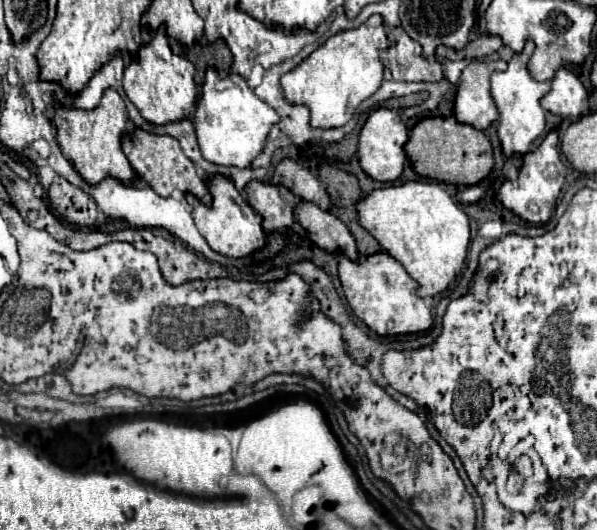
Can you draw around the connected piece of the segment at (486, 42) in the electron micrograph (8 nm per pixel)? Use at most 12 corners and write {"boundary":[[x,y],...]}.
{"boundary":[[480,36],[462,50],[464,58],[484,58],[502,46],[498,36]]}

